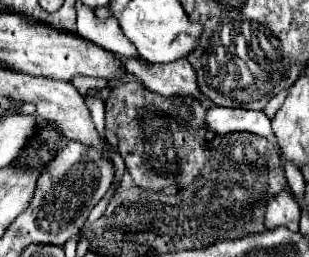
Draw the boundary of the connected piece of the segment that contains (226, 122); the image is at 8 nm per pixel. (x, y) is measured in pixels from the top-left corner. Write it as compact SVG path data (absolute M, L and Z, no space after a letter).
M212 106L208 108L206 114L206 122L208 126L216 132L216 134L228 134L228 132L252 132L258 136L268 138L268 142L274 144L276 152L280 156L280 146L278 140L272 132L270 120L264 116L262 110L242 110L242 108L222 108L222 106Z

